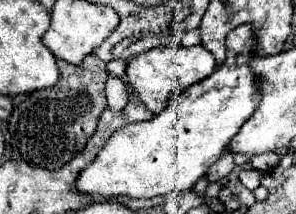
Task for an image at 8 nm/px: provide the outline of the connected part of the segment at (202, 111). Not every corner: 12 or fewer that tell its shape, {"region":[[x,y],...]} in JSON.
{"region":[[251,24],[227,60],[79,174],[97,198],[189,190],[261,102]]}

